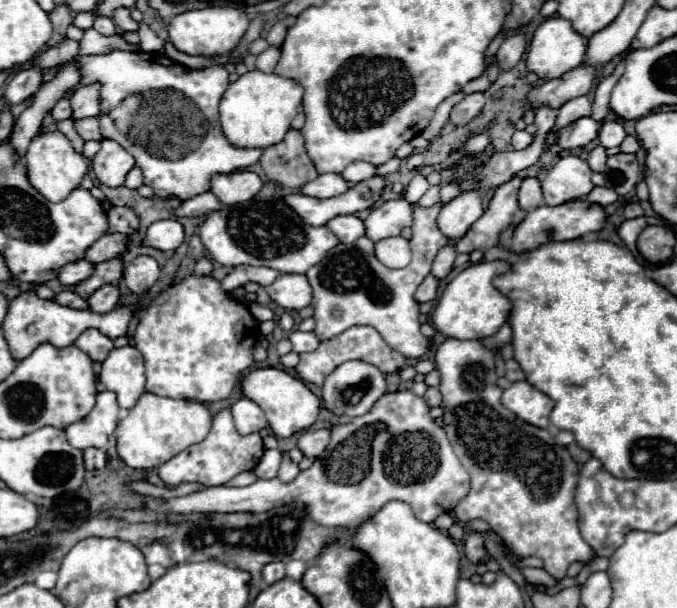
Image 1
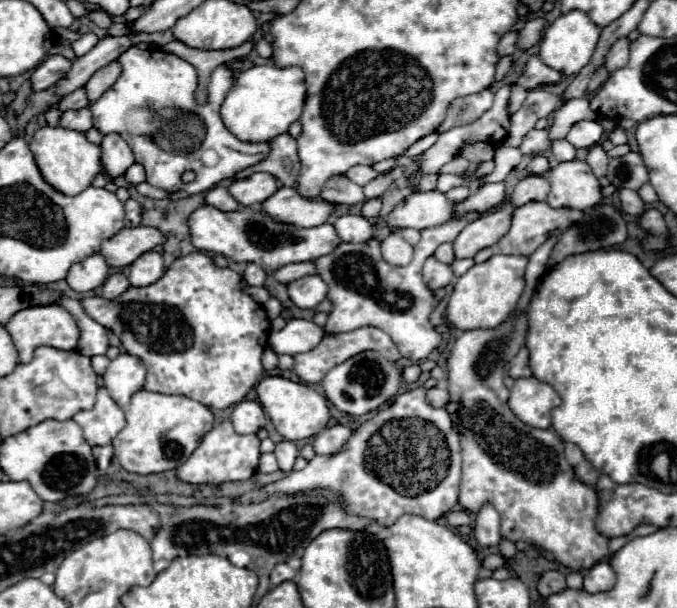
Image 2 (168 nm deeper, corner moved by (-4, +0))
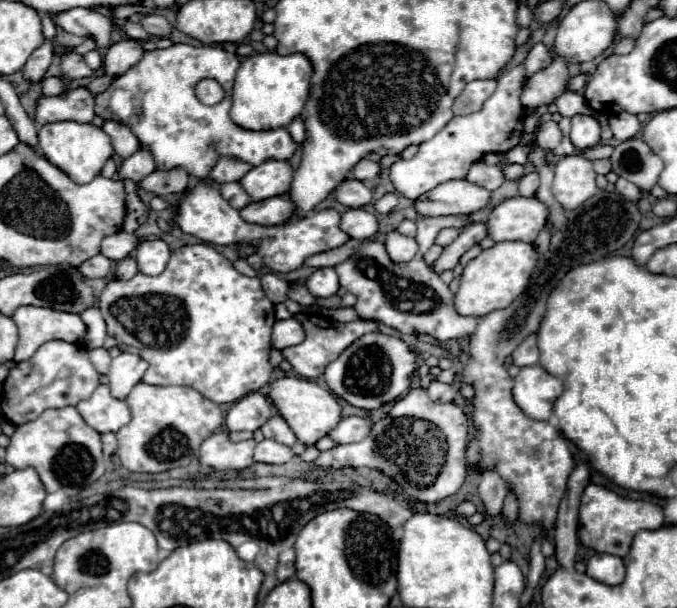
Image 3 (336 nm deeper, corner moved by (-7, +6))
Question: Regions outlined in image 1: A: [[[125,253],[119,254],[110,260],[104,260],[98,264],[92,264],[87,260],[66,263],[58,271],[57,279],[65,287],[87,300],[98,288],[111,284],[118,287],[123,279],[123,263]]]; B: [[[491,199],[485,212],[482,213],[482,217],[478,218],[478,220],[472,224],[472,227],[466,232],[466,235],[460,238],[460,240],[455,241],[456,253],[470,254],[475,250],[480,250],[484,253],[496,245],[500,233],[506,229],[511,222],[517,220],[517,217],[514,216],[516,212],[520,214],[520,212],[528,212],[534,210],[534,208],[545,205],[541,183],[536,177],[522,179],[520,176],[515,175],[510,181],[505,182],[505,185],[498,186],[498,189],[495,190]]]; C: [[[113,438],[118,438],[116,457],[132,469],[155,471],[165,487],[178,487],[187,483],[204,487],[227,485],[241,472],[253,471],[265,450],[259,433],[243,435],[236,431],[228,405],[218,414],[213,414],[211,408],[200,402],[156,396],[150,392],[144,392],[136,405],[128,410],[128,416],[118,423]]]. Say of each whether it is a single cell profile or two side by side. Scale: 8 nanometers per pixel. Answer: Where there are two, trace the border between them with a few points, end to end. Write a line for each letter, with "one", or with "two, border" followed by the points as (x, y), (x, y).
A: two, border (94, 264), (91, 273), (72, 288)
B: two, border (523, 179), (519, 185), (516, 199), (517, 208), (520, 211)
C: two, border (213, 414), (207, 434), (200, 441), (172, 455), (154, 470)

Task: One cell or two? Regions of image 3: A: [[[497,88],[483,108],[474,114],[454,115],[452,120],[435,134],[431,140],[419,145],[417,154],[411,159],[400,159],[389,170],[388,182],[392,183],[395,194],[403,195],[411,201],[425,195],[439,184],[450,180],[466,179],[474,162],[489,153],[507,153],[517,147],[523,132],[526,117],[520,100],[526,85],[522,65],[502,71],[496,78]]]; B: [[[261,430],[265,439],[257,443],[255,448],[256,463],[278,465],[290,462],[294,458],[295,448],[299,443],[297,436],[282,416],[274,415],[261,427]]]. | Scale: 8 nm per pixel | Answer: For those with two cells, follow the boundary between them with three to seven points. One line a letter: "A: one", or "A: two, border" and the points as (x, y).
A: one
B: two, border (265, 439), (275, 439), (294, 449)

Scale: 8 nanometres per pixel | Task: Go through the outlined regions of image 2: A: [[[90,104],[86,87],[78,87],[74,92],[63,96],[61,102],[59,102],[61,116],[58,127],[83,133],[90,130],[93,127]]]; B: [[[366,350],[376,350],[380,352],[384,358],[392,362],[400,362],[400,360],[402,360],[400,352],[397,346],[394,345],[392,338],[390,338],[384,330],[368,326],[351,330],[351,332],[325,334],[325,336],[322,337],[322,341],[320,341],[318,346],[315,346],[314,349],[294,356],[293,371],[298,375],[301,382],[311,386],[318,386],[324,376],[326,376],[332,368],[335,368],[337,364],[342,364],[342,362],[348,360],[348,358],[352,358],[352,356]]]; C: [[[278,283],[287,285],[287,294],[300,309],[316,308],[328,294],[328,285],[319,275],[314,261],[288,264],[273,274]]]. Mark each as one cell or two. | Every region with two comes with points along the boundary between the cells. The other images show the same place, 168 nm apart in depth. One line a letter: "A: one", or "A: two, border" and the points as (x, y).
A: two, border (88, 107), (63, 109), (61, 111)
B: one
C: two, border (316, 275), (310, 274), (299, 277), (286, 284)

